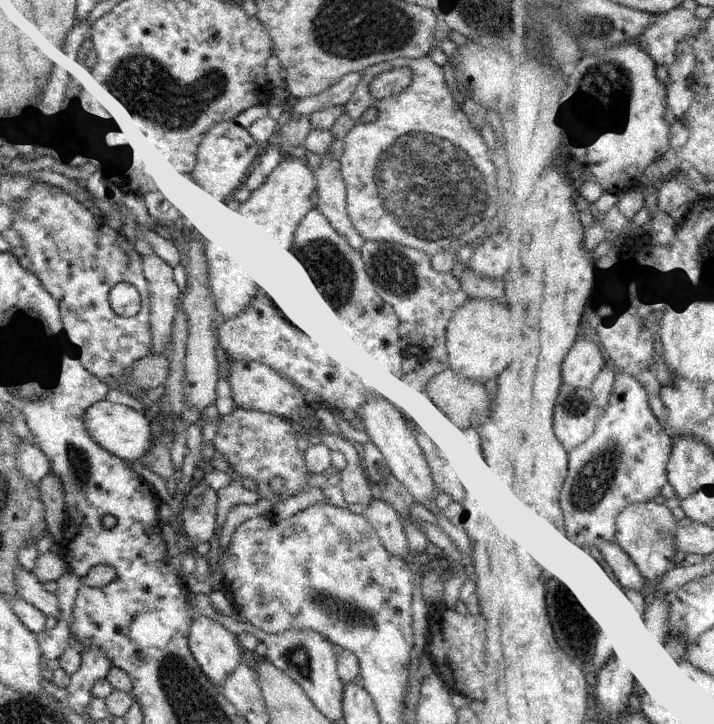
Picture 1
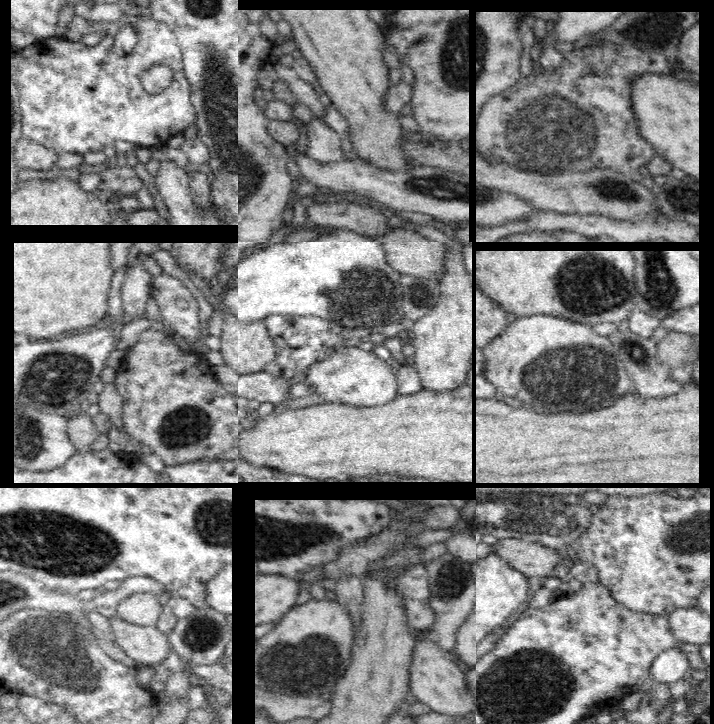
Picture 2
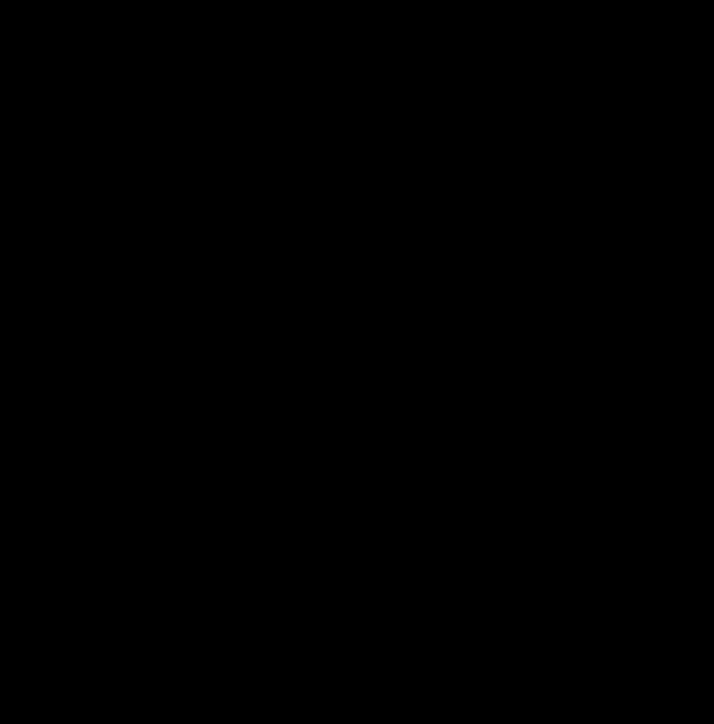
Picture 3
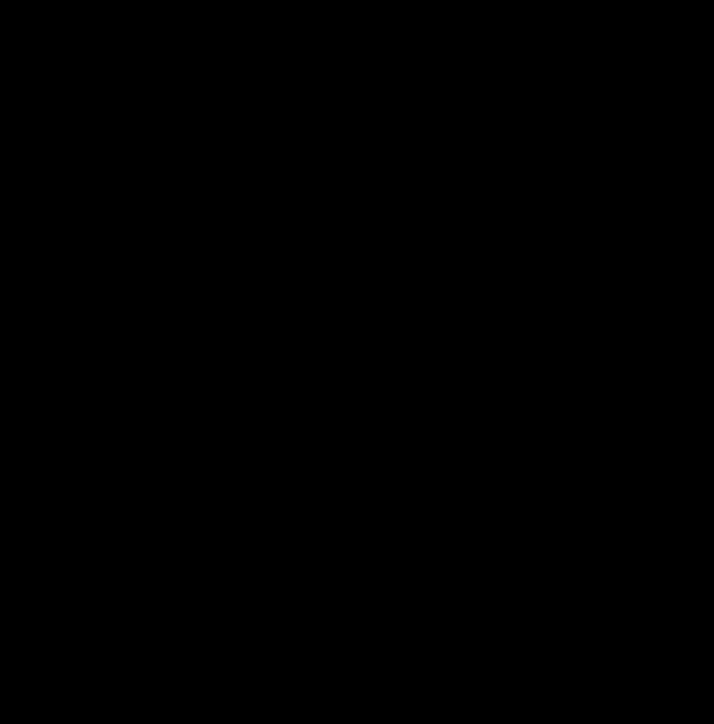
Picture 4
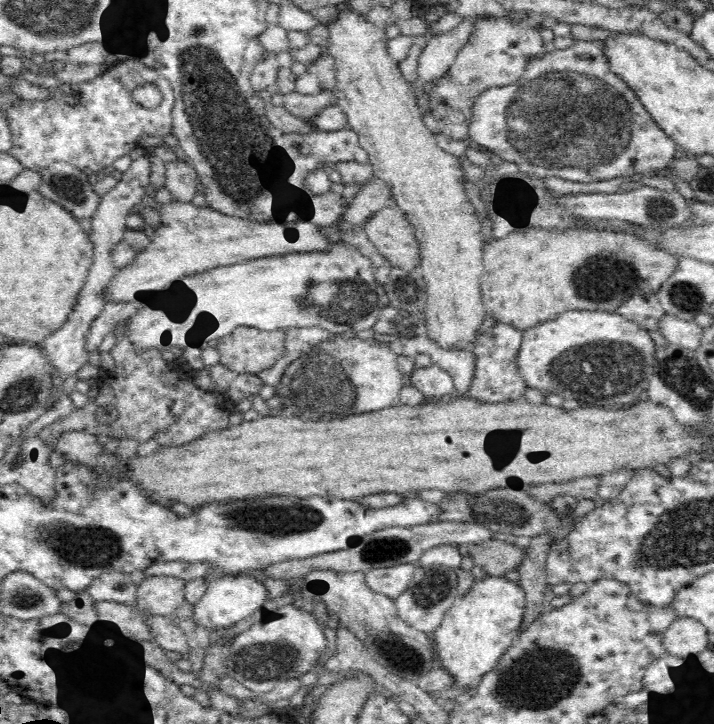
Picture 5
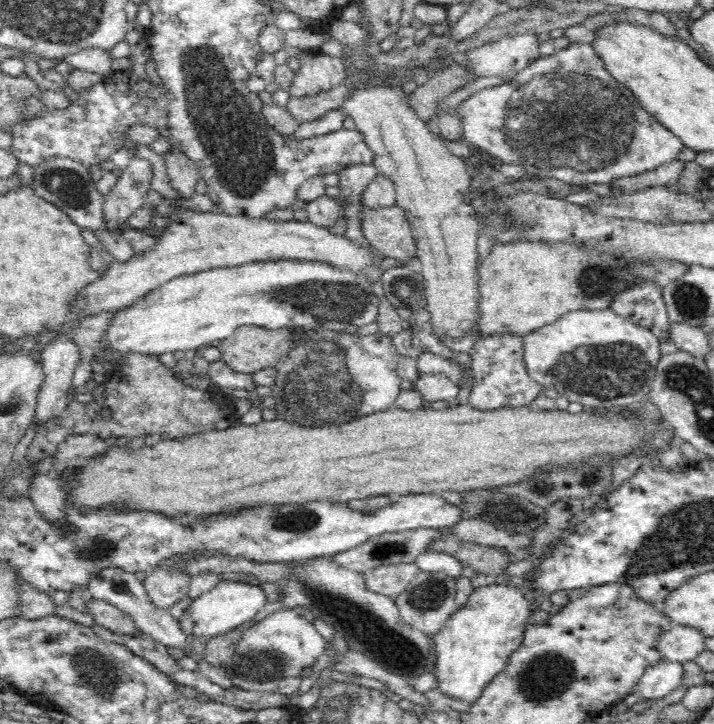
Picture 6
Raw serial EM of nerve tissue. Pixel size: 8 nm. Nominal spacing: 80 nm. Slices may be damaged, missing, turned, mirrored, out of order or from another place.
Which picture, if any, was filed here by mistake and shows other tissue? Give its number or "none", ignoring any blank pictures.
1

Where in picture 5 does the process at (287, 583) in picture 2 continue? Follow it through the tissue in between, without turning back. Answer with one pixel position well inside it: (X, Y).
(235, 597)

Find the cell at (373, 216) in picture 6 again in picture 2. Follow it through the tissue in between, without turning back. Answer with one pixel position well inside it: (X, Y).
(410, 248)

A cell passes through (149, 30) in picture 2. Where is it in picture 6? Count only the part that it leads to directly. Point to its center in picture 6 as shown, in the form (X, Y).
(90, 130)

